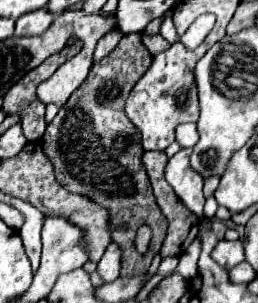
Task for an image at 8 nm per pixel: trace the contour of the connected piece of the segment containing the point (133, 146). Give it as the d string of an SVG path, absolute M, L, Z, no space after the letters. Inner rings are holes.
M124 35L114 51L110 51L104 59L92 65L86 81L60 107L58 115L46 127L42 139L44 153L50 157L56 171L56 179L62 183L62 187L110 209L114 227L112 241L120 243L124 255L122 275L144 275L154 255L160 253L168 229L168 221L156 205L150 179L142 165L144 149L140 131L124 115L124 101L136 81L148 71L150 63L152 55L142 45L140 35ZM136 219L138 227L148 225L152 229L152 243L146 255L136 253L134 247ZM118 225L126 225L126 229L118 231Z

